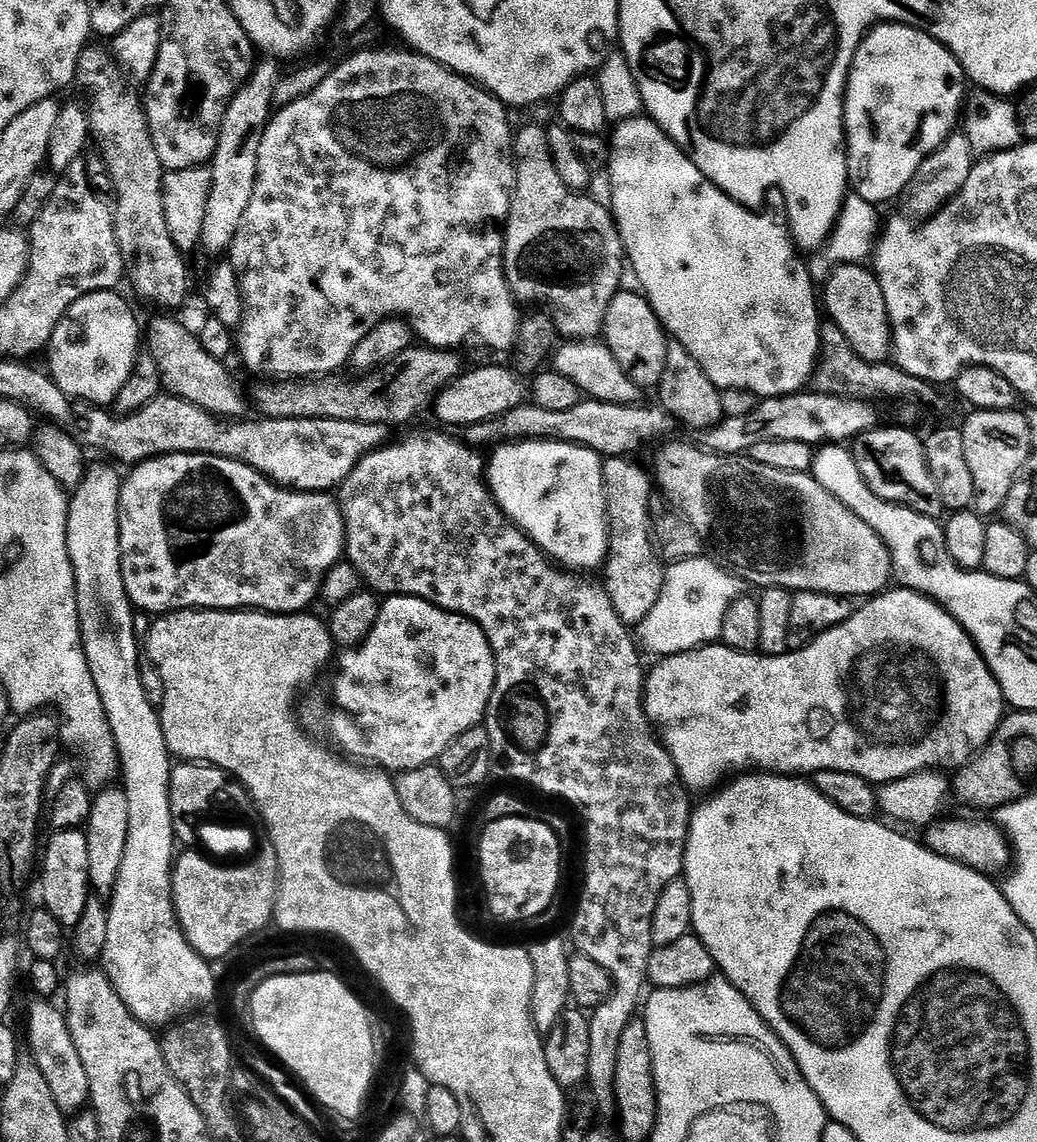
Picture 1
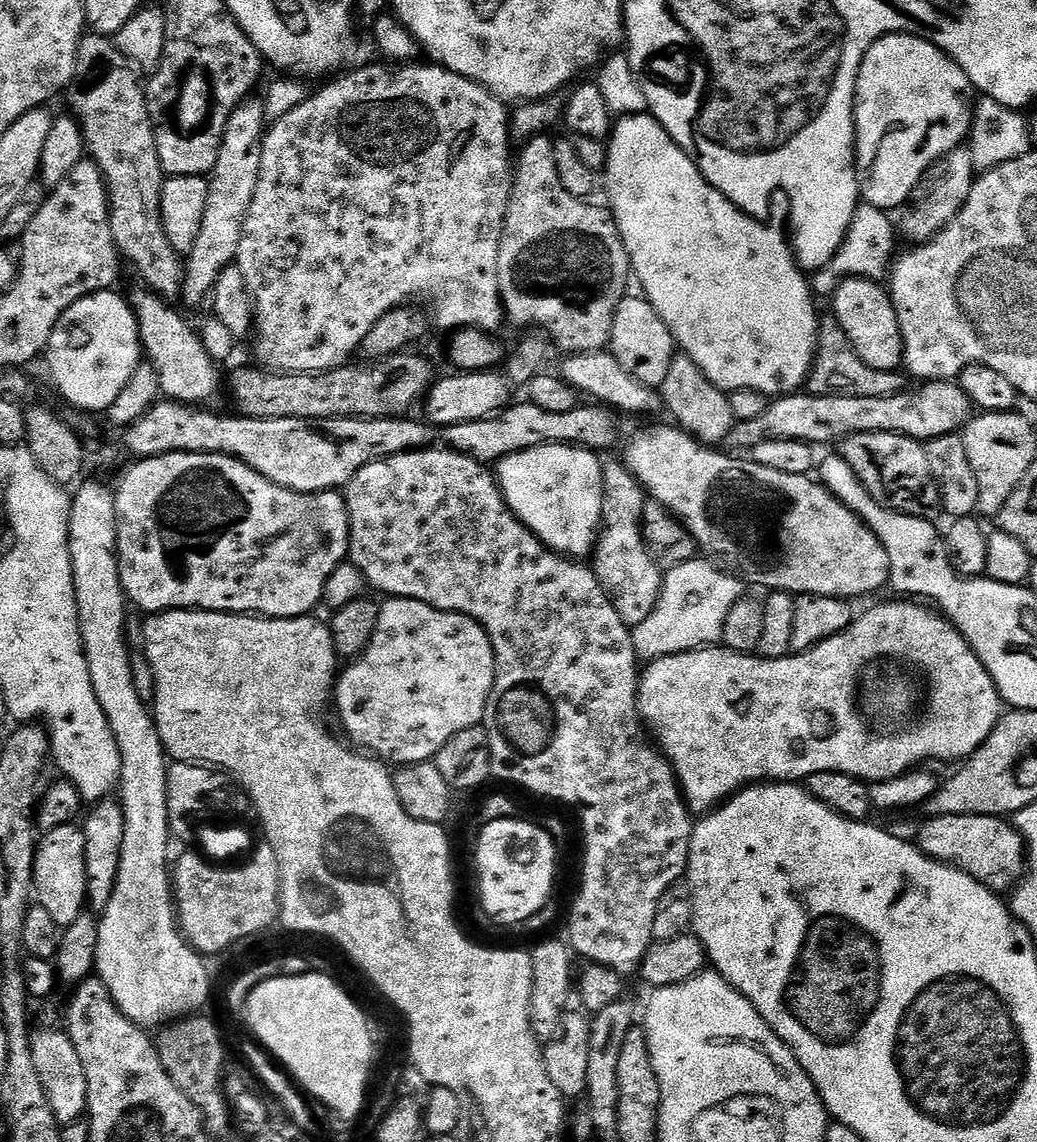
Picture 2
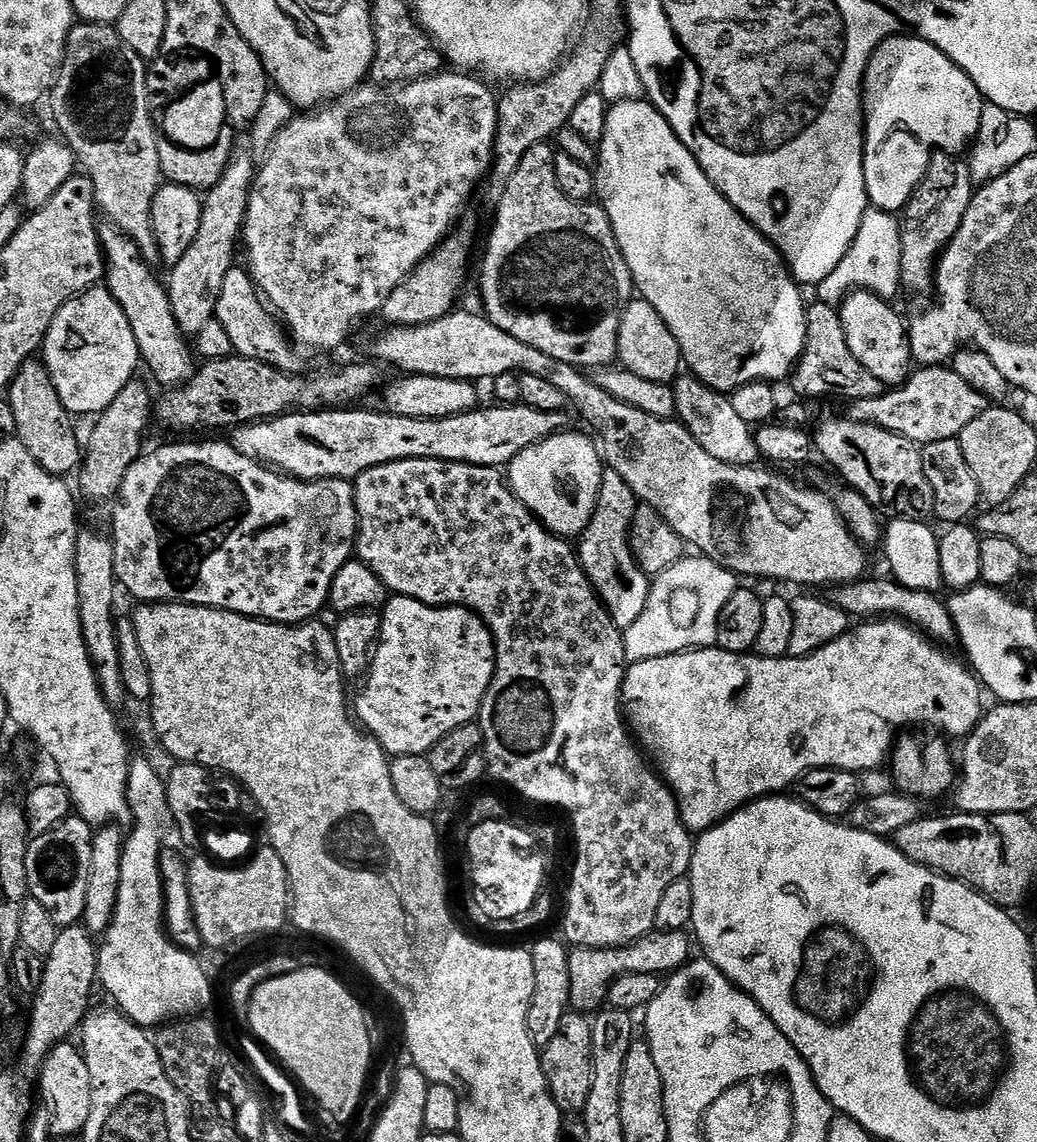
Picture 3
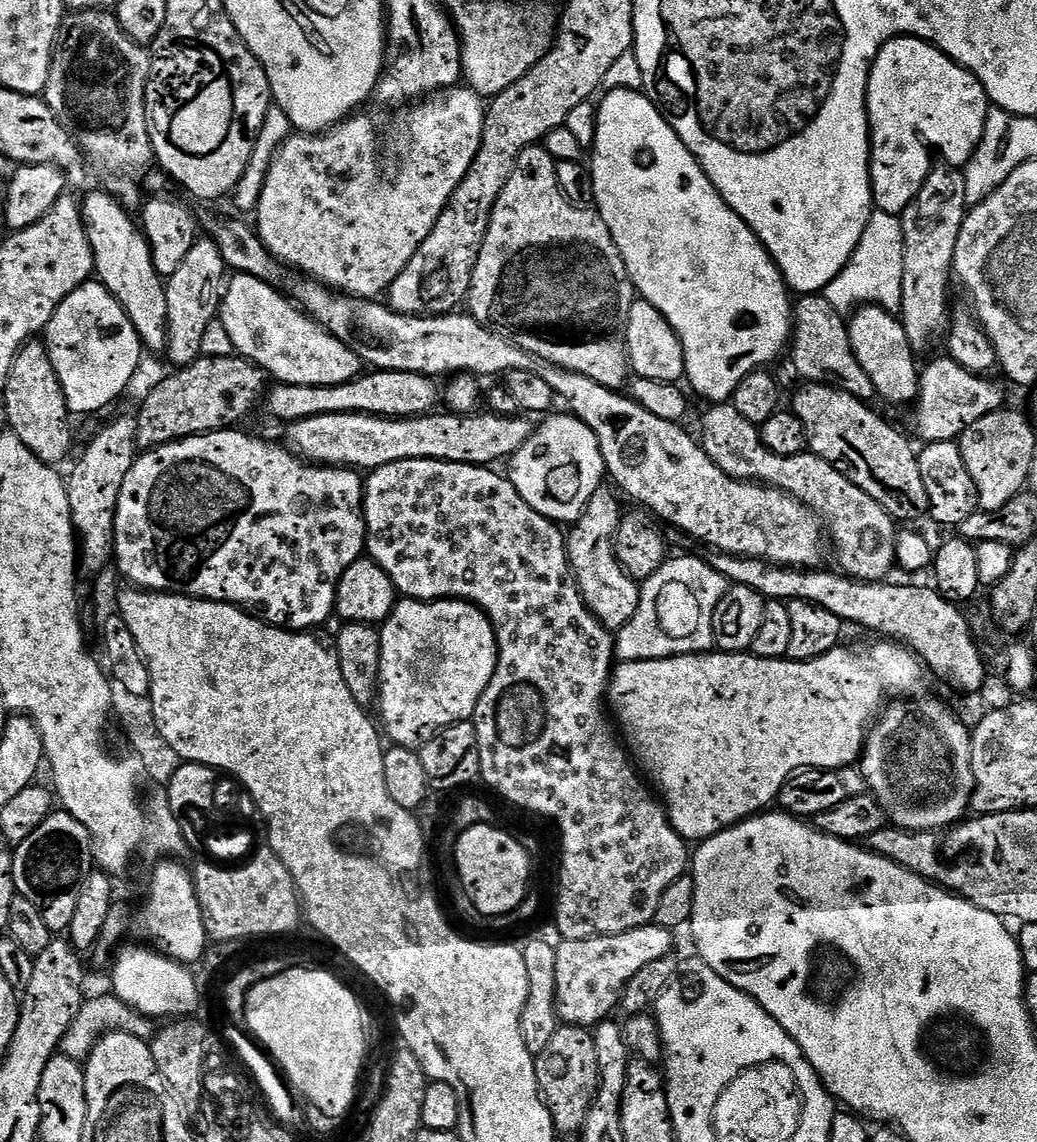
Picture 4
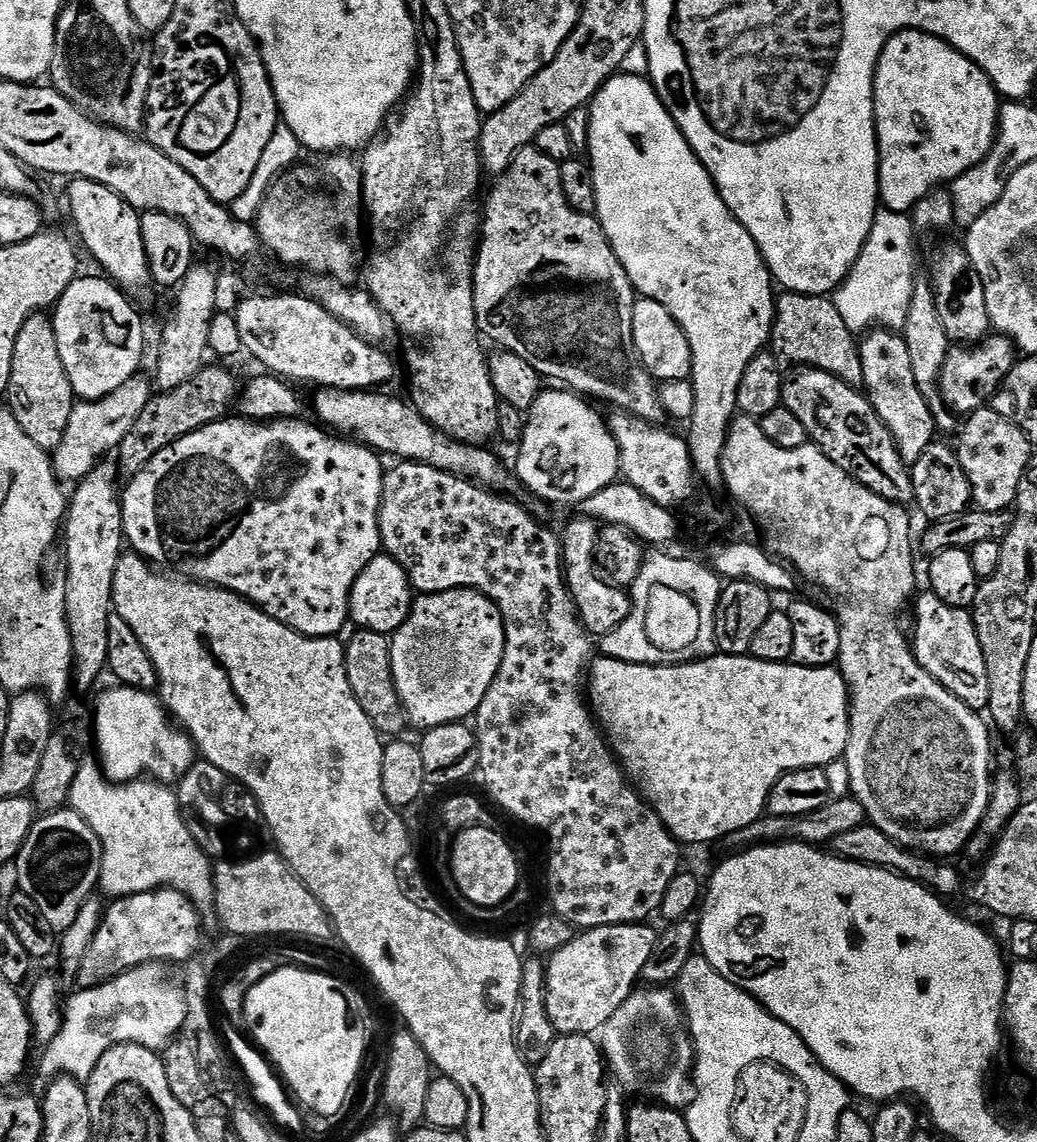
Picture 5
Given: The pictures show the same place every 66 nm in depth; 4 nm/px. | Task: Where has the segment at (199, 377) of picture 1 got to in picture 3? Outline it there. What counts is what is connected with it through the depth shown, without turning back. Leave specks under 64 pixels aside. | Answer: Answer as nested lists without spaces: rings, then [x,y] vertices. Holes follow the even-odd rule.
[[[107,222],[101,223],[98,231],[100,234],[100,247],[103,248],[106,257],[106,287],[108,293],[118,302],[118,306],[122,306],[122,310],[126,314],[126,322],[130,322],[130,330],[134,330],[134,338],[138,342],[138,350],[140,351],[143,367],[148,367],[152,371],[153,378],[158,383],[164,384],[163,386],[185,384],[185,382],[191,380],[194,371],[194,363],[192,364],[194,352],[184,333],[176,325],[167,287],[162,283],[161,277],[159,280],[152,273],[155,272],[153,265],[147,264],[141,258],[140,247],[125,232],[119,232],[113,224]]]

